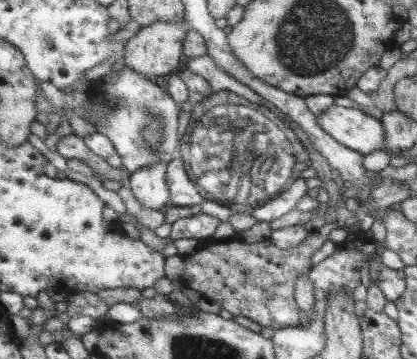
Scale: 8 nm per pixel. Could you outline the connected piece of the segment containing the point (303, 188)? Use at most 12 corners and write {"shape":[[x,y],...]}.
{"shape":[[307,180],[251,213],[257,221],[275,221],[295,209],[308,191]]}

